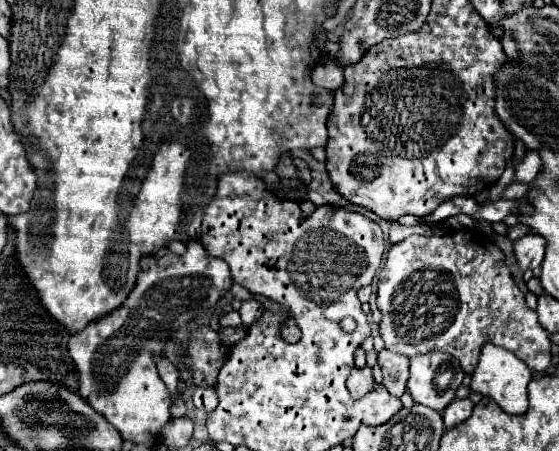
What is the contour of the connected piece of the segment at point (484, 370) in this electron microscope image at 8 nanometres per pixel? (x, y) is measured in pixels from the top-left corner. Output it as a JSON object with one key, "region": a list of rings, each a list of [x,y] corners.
{"region":[[[485,345],[479,357],[479,363],[473,371],[473,379],[471,379],[471,391],[477,391],[485,397],[493,397],[495,403],[509,415],[521,415],[527,411],[527,385],[533,379],[533,373],[529,371],[529,367],[525,363],[521,363],[521,359],[517,359],[511,351],[505,351],[503,347],[497,345]]]}

